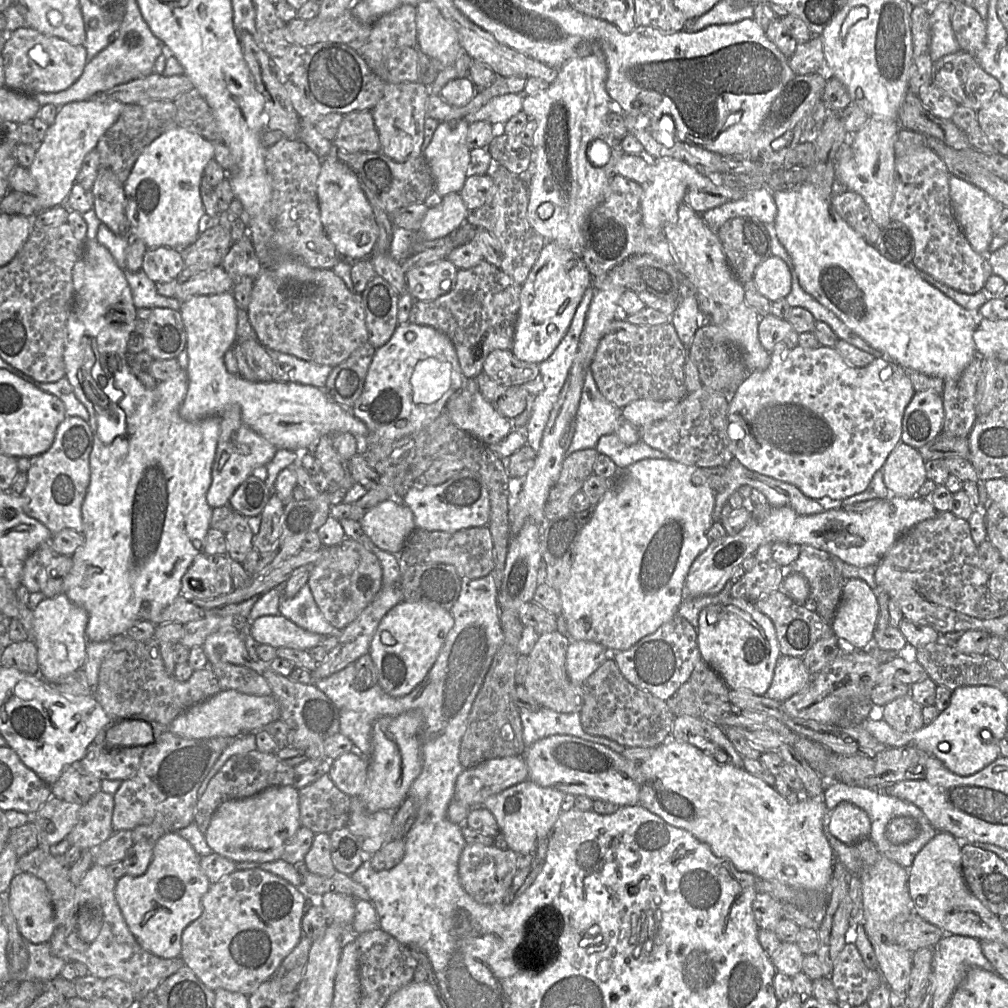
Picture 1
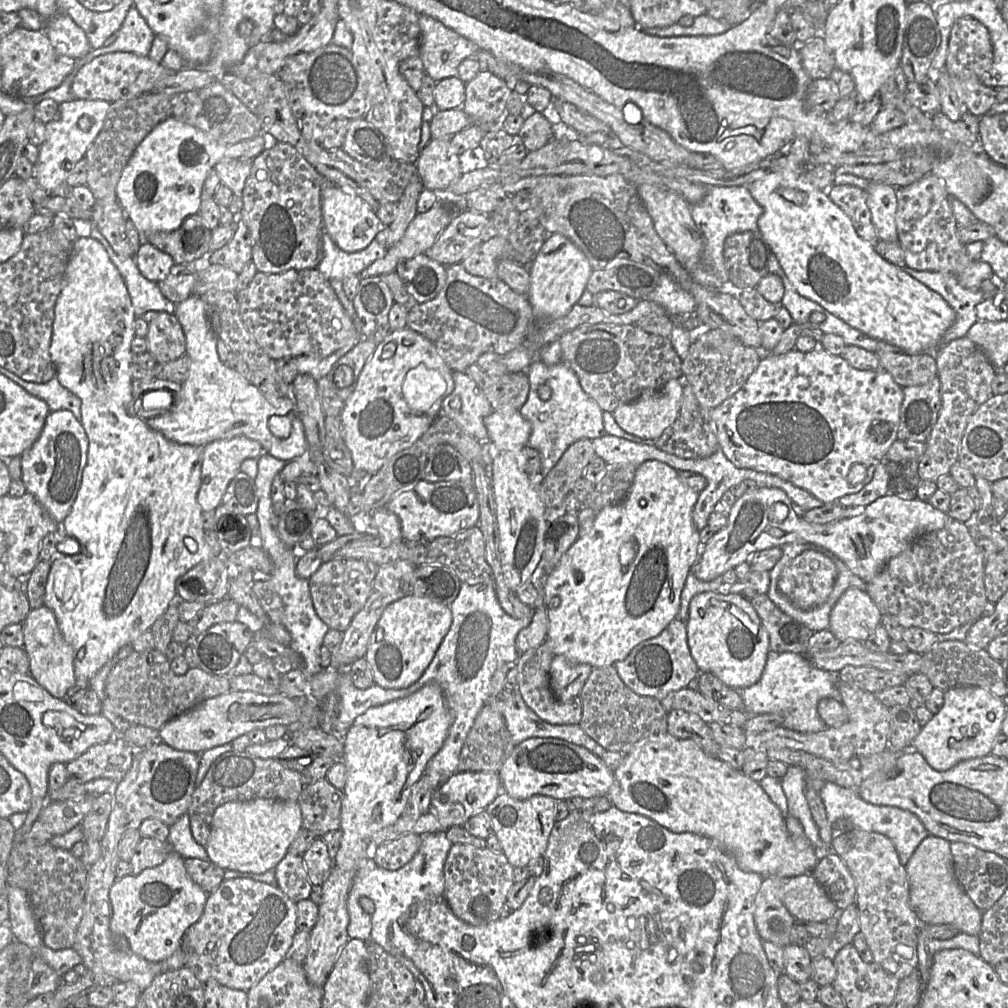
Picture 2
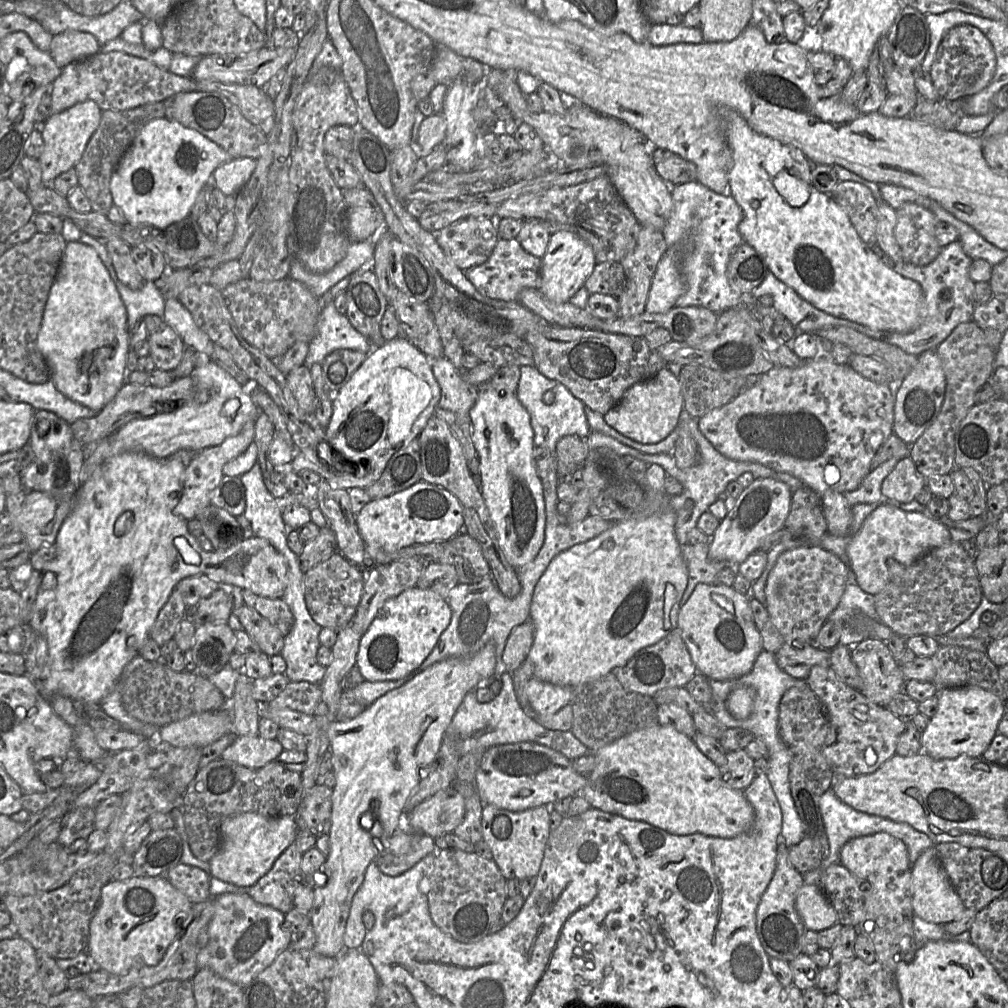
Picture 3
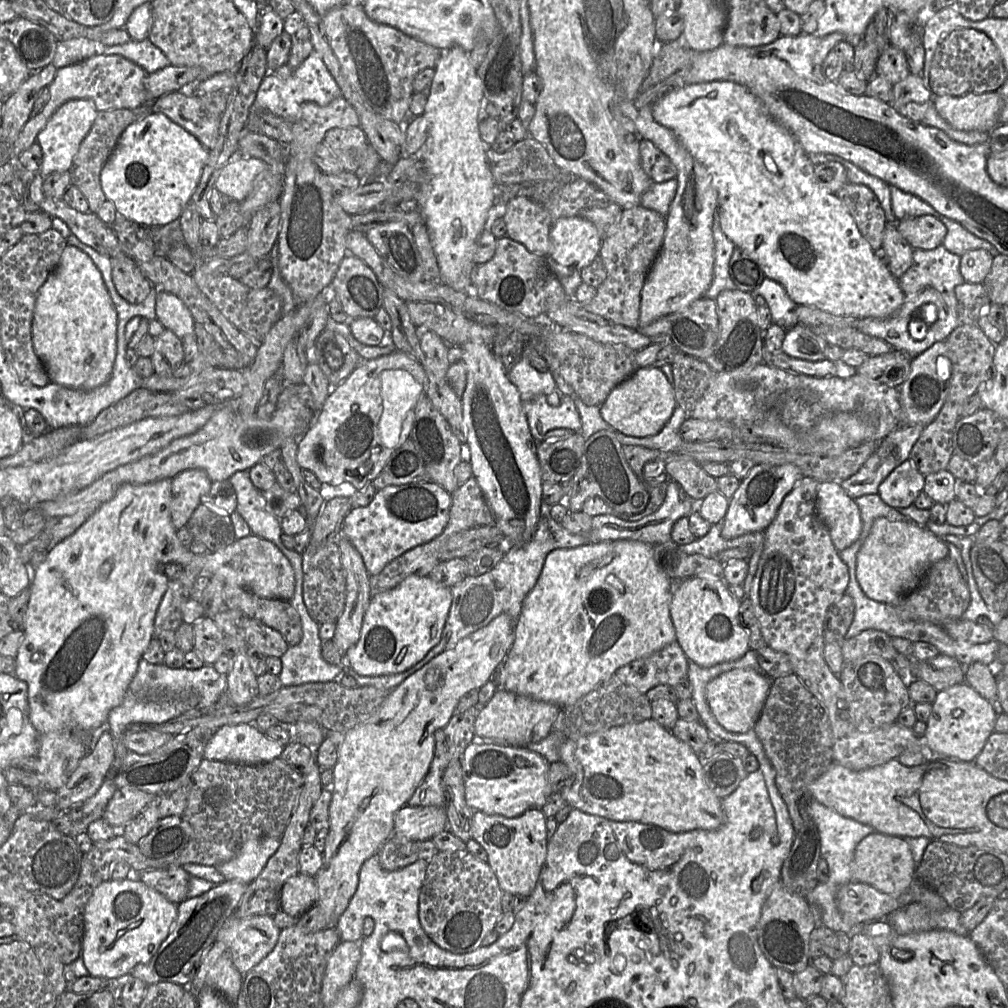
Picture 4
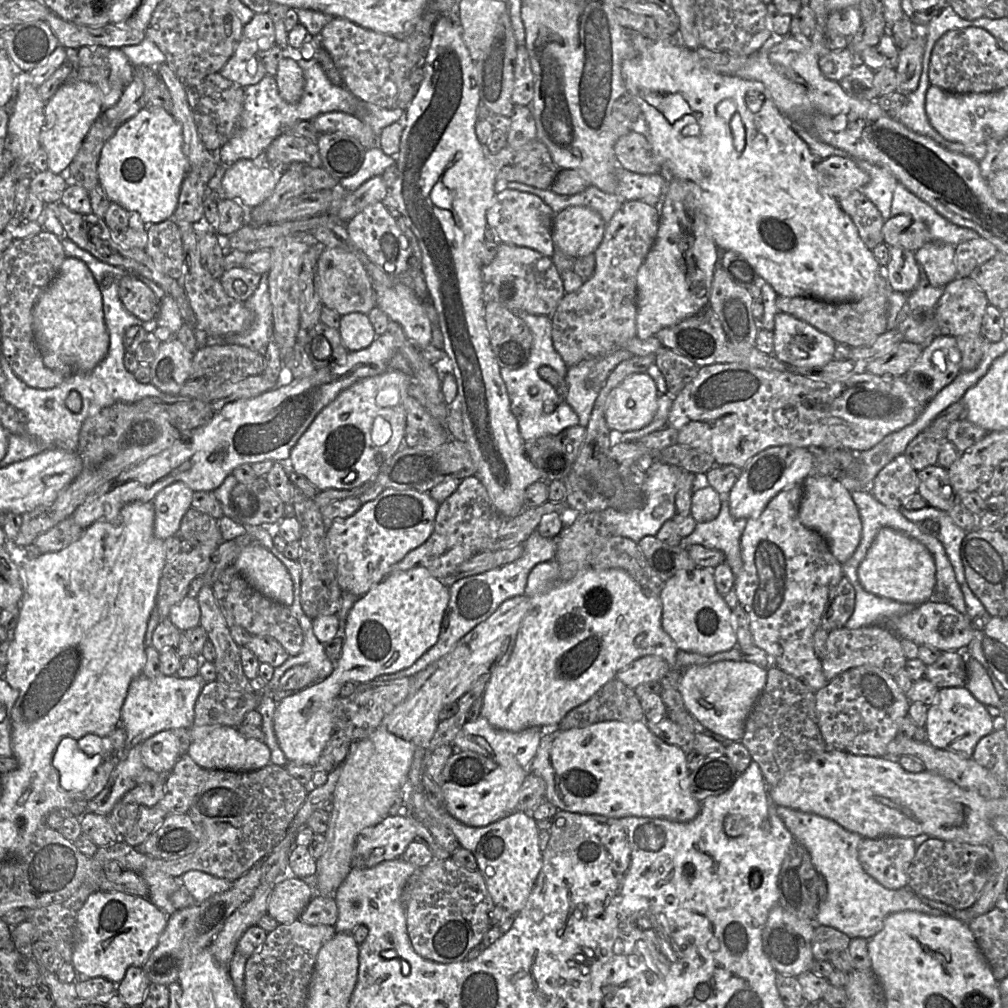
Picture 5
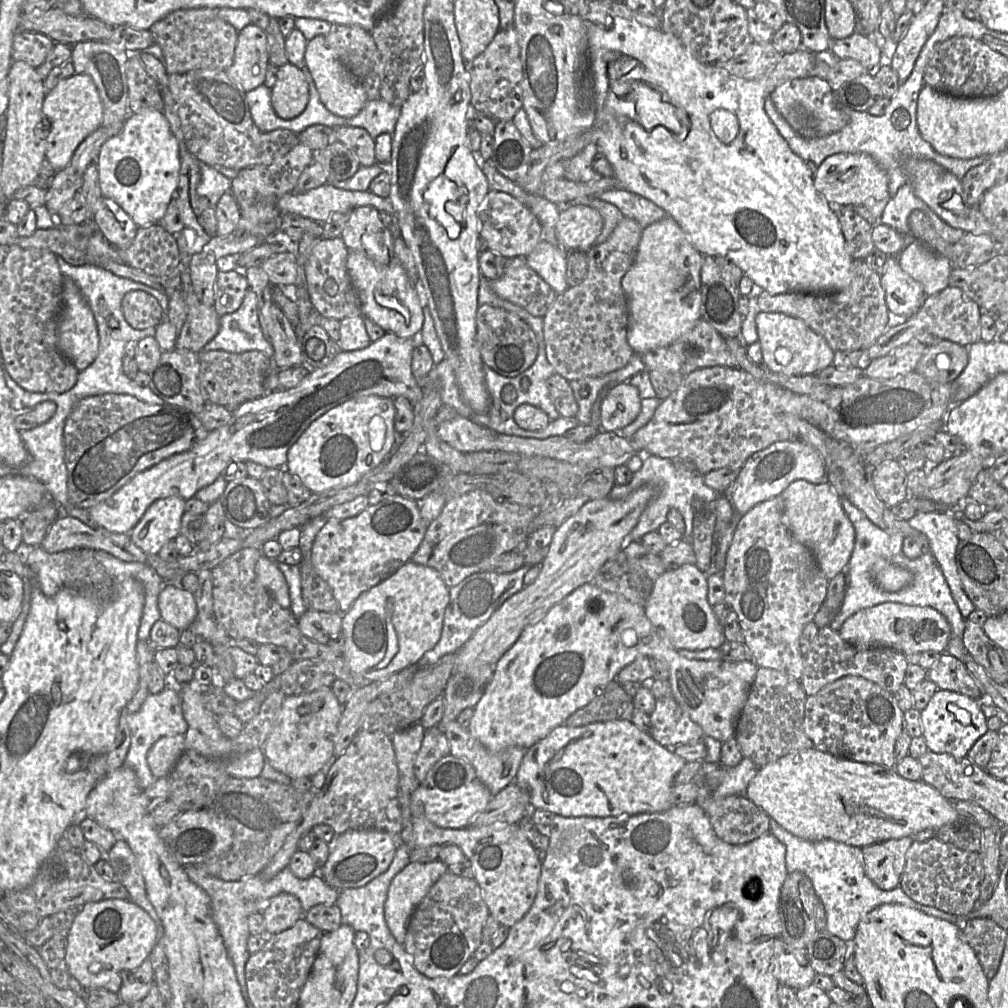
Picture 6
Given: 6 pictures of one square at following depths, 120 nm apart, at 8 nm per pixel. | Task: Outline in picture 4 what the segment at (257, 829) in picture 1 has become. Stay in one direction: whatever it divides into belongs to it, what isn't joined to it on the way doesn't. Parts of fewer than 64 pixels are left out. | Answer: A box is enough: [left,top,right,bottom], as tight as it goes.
[215,837,281,884]

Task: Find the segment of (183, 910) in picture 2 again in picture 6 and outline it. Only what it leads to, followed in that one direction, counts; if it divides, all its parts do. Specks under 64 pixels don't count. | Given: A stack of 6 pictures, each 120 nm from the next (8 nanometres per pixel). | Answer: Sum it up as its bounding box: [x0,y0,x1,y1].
[64,899,158,993]

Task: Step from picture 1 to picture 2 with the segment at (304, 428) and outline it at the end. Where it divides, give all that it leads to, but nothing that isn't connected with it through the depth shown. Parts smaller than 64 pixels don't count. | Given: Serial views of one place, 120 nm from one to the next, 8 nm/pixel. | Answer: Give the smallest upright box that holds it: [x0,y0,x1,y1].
[146,295,308,462]

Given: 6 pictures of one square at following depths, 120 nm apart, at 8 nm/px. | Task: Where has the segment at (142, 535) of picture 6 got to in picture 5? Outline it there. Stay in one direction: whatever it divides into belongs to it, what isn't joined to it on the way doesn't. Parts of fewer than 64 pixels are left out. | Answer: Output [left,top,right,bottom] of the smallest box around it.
[154,482,194,539]

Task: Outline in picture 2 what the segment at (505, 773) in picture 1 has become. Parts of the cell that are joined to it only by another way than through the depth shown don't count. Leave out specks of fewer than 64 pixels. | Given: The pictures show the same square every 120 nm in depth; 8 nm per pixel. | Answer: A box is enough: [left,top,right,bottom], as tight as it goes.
[430,772,503,828]

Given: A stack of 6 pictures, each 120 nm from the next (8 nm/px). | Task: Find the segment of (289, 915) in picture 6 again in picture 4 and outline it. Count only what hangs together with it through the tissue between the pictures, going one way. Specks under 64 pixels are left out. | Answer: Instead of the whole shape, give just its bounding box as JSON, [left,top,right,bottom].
[280,873,317,918]

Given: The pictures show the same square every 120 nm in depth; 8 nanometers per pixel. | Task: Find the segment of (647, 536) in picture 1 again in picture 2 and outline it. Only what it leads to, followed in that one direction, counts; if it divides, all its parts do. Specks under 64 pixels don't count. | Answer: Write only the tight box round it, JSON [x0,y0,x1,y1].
[543,460,700,668]

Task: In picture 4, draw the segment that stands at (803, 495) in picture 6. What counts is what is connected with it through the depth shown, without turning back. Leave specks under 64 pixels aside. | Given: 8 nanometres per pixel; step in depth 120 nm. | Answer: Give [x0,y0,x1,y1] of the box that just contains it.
[816,482,862,551]

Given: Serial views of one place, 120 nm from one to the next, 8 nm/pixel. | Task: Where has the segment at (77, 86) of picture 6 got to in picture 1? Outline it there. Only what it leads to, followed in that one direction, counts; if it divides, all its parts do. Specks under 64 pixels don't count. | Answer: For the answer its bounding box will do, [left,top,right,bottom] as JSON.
[28,100,126,210]

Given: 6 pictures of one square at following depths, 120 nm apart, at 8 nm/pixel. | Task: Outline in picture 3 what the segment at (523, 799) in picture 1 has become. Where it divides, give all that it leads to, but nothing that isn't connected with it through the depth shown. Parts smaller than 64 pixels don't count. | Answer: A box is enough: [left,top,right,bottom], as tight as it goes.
[482,804,550,880]

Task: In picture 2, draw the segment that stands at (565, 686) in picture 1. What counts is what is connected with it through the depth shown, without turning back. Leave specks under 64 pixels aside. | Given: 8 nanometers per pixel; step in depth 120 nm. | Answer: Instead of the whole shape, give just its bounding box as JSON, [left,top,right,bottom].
[515,640,582,725]

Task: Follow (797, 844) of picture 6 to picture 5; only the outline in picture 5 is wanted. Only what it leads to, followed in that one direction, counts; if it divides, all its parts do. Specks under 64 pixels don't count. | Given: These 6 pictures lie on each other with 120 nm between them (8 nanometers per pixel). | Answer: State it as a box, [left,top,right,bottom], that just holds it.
[776,806,940,940]

